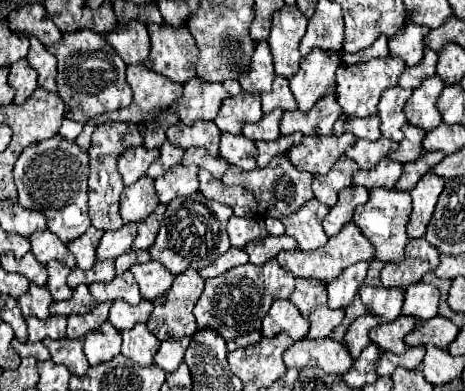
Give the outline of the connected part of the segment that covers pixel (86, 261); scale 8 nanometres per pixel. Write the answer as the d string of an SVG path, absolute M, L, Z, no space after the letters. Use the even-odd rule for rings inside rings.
M90 227L82 237L68 243L68 249L76 257L76 267L78 269L82 269L82 271L92 269L92 265L96 263L96 247L100 243L100 237L102 237L102 231L96 229L96 227Z

